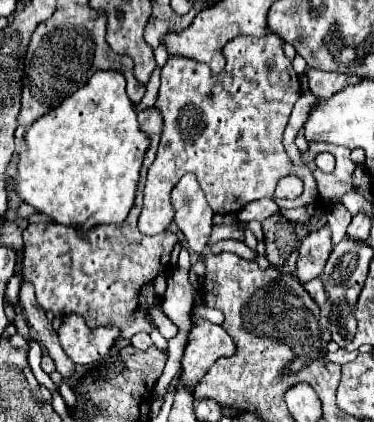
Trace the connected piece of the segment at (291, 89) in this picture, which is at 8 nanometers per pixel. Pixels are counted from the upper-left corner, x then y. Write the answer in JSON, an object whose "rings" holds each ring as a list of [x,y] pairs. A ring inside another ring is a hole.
{"rings":[[[267,33],[265,37],[237,37],[235,41],[227,43],[225,59],[227,65],[221,73],[213,75],[207,63],[187,57],[169,57],[165,67],[161,69],[161,89],[157,97],[159,111],[163,113],[163,135],[157,151],[155,163],[149,167],[147,181],[145,181],[145,205],[139,217],[139,231],[143,235],[157,235],[163,233],[175,217],[175,209],[171,205],[171,189],[177,181],[193,173],[199,181],[199,187],[205,193],[205,199],[213,213],[219,215],[233,215],[241,211],[247,203],[269,197],[280,208],[297,209],[307,207],[309,203],[317,201],[317,183],[313,171],[305,163],[293,163],[283,147],[283,131],[289,121],[291,109],[301,95],[299,75],[293,71],[291,61],[283,53],[283,41],[275,33]],[[297,175],[305,183],[305,191],[297,199],[275,199],[273,191],[281,177]]]}

